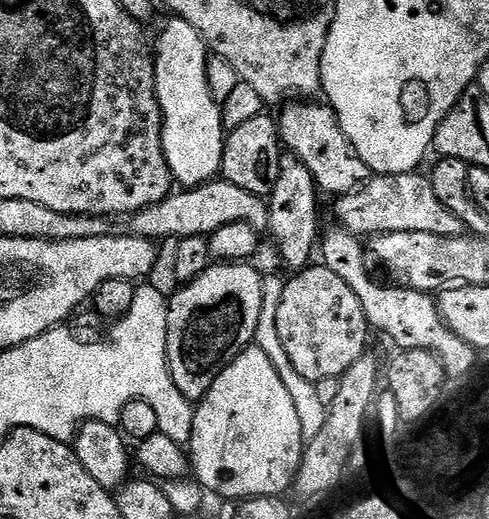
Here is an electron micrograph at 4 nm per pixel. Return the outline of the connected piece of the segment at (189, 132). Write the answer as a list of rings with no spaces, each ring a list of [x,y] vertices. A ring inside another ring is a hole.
[[[172,18],[169,21],[169,24],[161,30],[156,44],[154,40],[156,97],[162,114],[162,146],[173,181],[181,189],[196,188],[199,184],[208,183],[220,172],[226,133],[220,117],[220,104],[214,99],[208,86],[208,65],[210,63],[208,45],[198,34],[198,30],[190,26],[190,22],[179,18]]]

